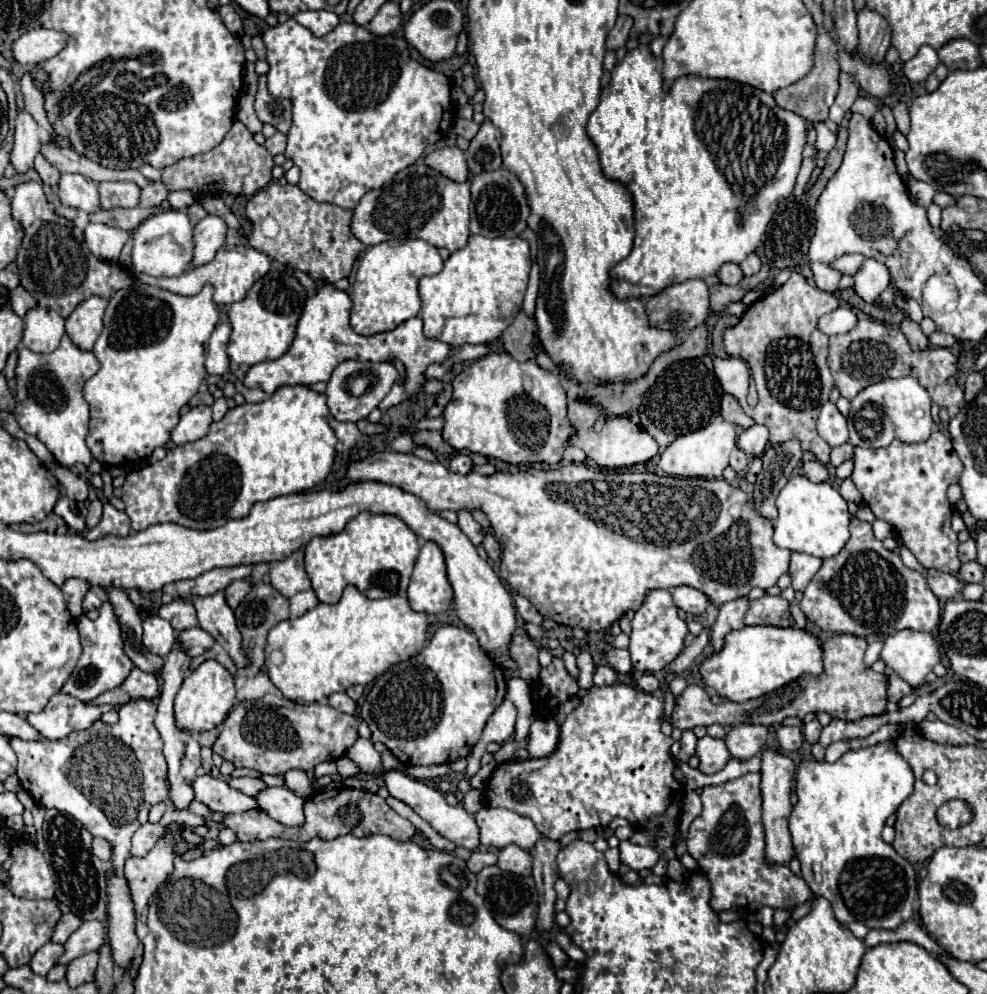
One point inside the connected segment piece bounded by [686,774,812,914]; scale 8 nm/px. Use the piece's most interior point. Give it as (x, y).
(727, 840)

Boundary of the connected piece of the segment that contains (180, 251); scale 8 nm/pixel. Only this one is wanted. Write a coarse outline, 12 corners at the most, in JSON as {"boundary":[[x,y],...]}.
{"boundary":[[158,210],[132,238],[132,264],[150,276],[192,266],[194,224]]}

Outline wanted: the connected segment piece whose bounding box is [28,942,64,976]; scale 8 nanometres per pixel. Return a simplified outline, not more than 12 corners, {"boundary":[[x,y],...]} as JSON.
{"boundary":[[48,942],[32,956],[28,966],[46,976],[62,956],[62,944]]}

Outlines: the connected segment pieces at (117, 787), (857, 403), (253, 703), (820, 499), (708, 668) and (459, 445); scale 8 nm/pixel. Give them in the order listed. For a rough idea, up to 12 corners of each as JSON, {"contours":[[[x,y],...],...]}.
{"contours":[[[156,704],[12,738],[22,788],[130,856],[168,798]],[[912,376],[872,384],[850,402],[850,444],[924,442],[928,392]],[[264,694],[236,704],[212,750],[260,774],[312,772],[356,718]],[[792,476],[774,544],[816,558],[848,538],[848,506],[830,482]],[[744,626],[700,664],[704,686],[746,702],[804,672],[820,640]],[[486,354],[452,382],[442,436],[510,464],[562,460],[566,392]]]}

